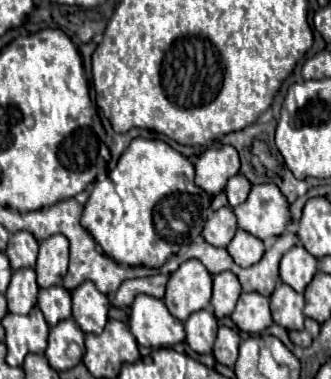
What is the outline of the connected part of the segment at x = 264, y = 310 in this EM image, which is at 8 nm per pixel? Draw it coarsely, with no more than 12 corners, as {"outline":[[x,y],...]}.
{"outline":[[242,293],[230,319],[240,331],[260,333],[272,325],[268,297]]}

